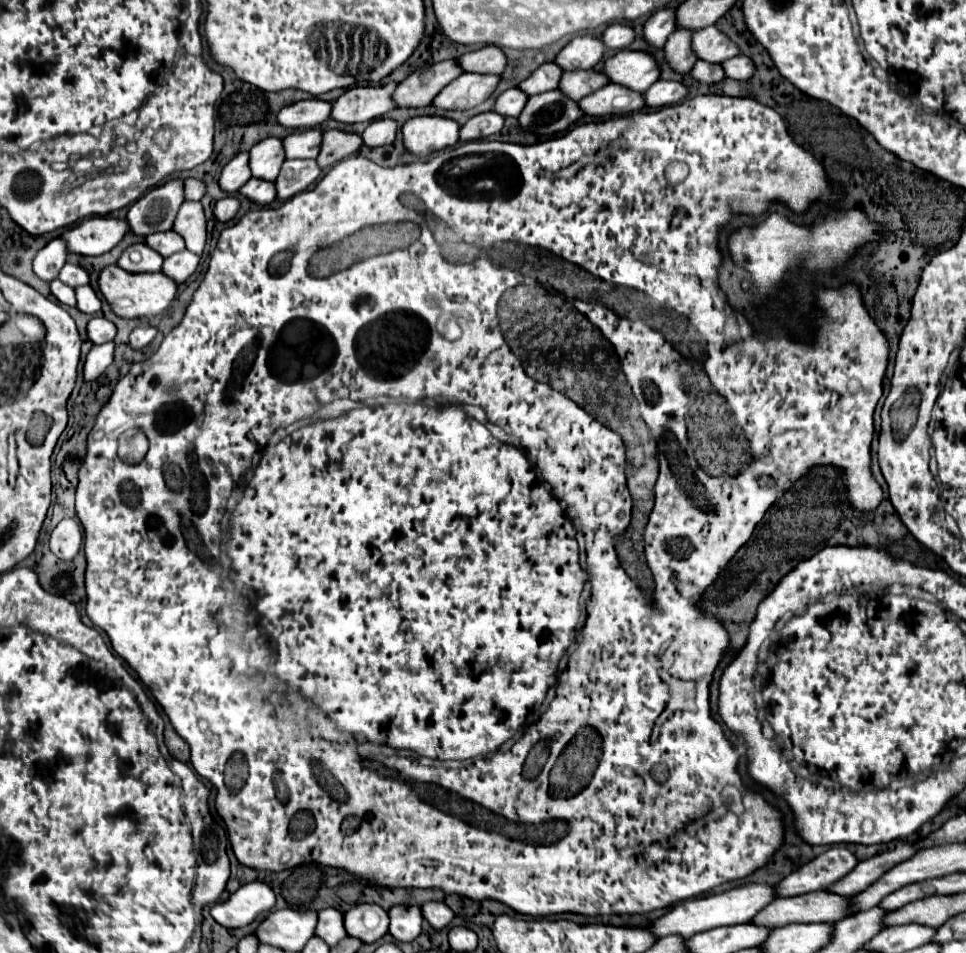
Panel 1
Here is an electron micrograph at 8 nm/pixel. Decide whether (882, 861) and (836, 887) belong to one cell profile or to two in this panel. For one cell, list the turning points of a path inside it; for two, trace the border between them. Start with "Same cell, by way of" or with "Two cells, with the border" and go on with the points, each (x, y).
Same cell, by way of (860, 876)

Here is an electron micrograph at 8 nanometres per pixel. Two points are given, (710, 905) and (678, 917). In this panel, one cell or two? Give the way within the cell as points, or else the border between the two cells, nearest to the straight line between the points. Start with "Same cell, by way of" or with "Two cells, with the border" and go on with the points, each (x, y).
Same cell, by way of (696, 918)

